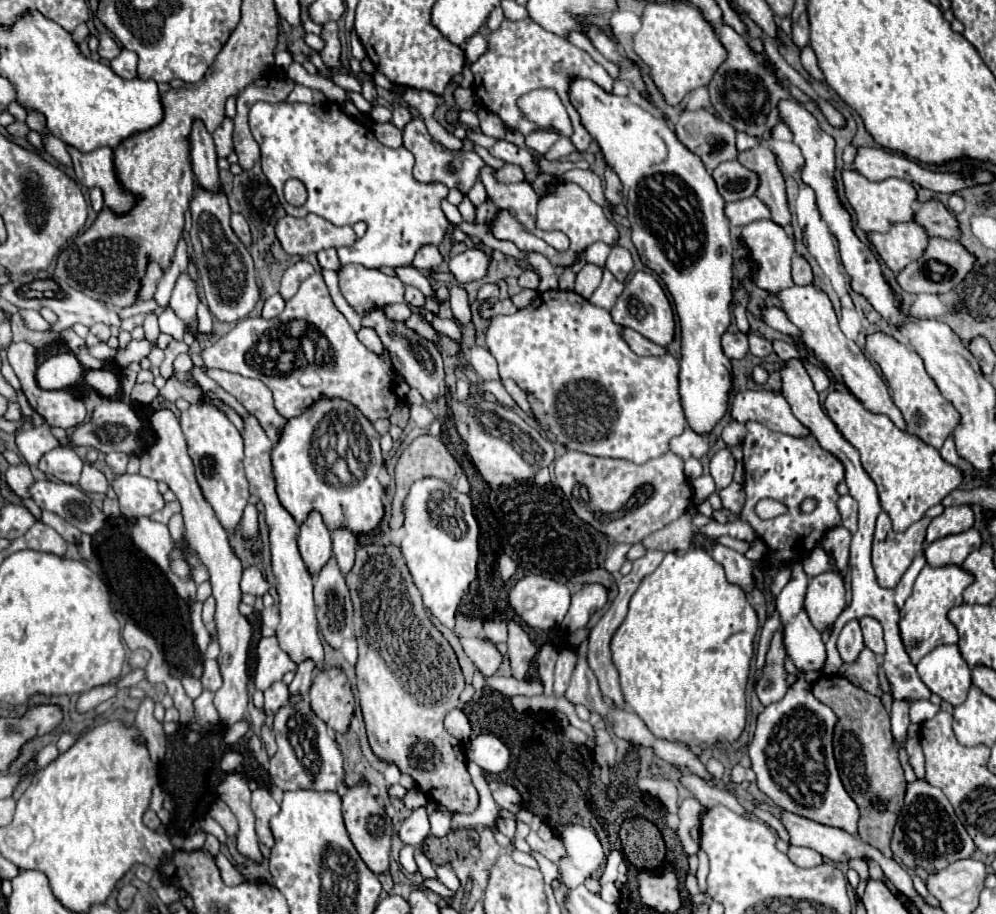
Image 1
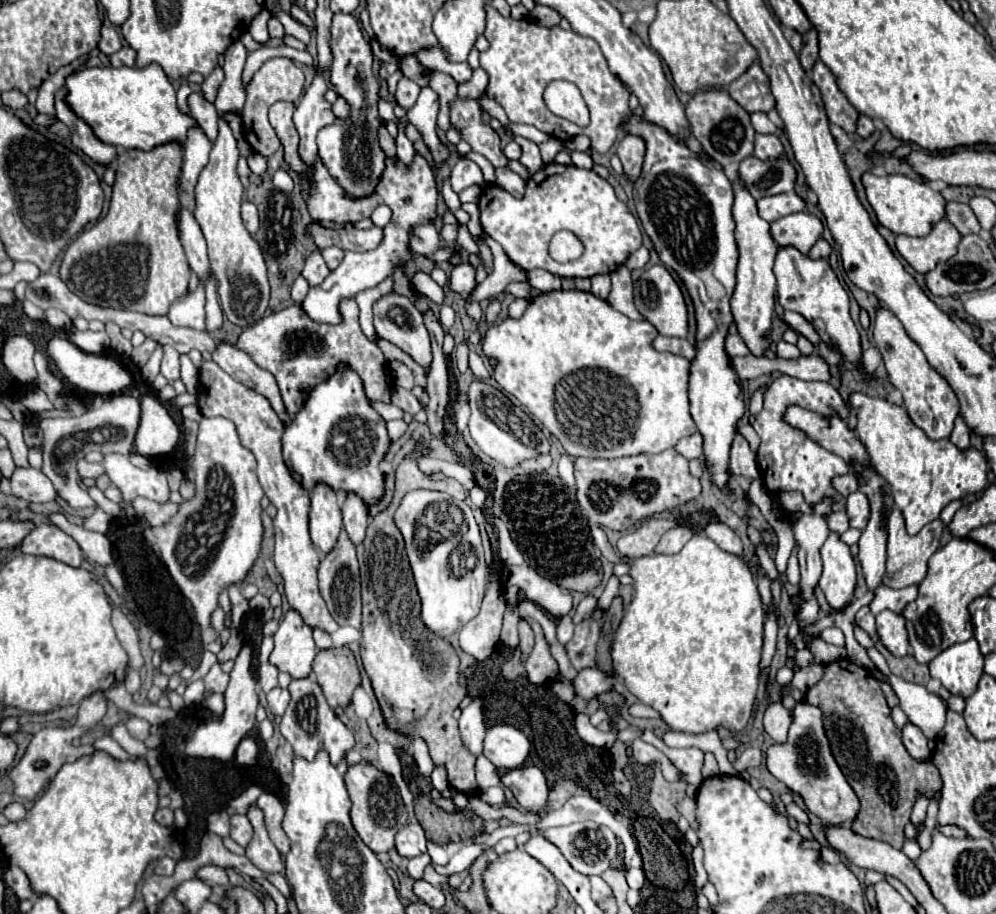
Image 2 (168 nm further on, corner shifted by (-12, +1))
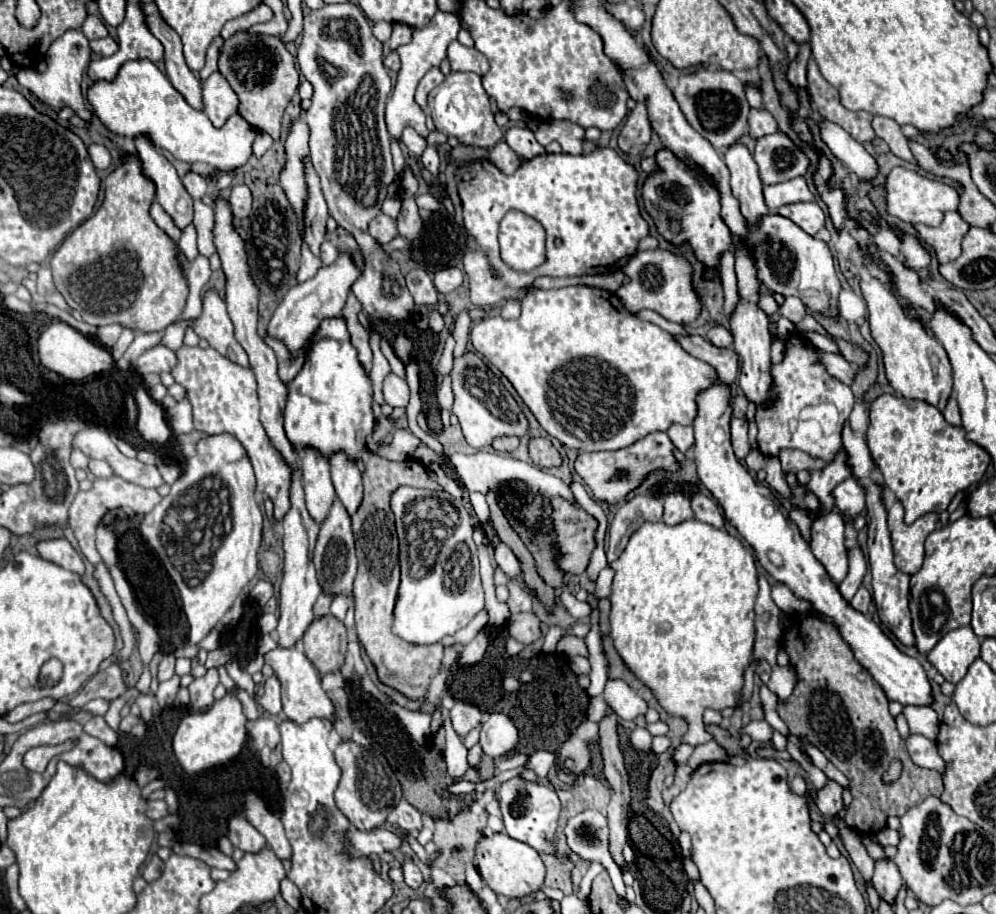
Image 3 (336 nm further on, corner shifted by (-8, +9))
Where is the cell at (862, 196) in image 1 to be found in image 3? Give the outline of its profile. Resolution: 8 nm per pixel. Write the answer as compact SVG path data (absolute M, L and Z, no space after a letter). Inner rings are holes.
M892 168L892 172L886 178L886 210L890 216L896 216L910 224L926 224L926 226L938 226L944 218L944 212L958 208L958 192L950 184L942 180L934 180L932 176L920 174L916 170L906 168Z

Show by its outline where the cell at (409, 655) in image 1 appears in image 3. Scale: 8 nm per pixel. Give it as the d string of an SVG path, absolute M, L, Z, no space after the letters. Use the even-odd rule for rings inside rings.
M370 456L364 472L364 500L358 512L352 516L352 532L356 538L356 556L358 556L358 576L354 580L354 604L356 604L356 632L358 640L364 646L368 658L372 660L378 680L410 700L424 700L426 690L432 678L442 668L444 646L416 646L392 632L394 622L394 604L398 600L398 536L394 530L394 514L390 510L390 496L400 486L426 488L442 492L442 486L428 478L426 468L418 462L390 462L380 456Z

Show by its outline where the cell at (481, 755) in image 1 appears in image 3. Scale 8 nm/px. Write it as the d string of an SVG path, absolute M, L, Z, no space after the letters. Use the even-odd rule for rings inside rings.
M494 712L486 718L486 722L482 724L480 730L480 746L482 752L498 758L498 756L506 756L508 752L512 752L520 742L518 736L518 728L514 726L514 722L502 714L502 712Z

